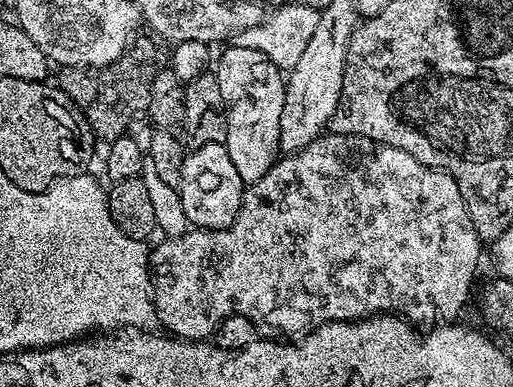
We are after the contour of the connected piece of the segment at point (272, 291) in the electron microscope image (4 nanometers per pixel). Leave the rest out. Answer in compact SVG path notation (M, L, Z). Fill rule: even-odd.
M332 131L326 132L324 135L315 138L307 147L303 147L298 153L291 153L282 156L275 162L267 171L267 175L263 175L263 179L252 182L246 188L239 211L235 215L235 219L225 229L199 229L196 227L190 228L188 231L182 233L181 236L166 236L161 239L157 246L152 246L151 252L148 254L147 261L151 266L151 296L153 305L157 308L156 320L161 321L166 325L164 328L168 330L174 338L184 339L186 341L204 341L212 338L216 334L219 323L223 323L223 319L227 319L227 315L243 315L247 319L251 319L251 323L257 325L258 330L265 331L270 329L270 334L273 335L304 335L310 329L317 328L318 325L326 325L329 321L359 321L362 317L375 317L378 313L392 313L400 315L406 321L412 323L414 326L433 327L438 323L453 323L458 320L457 317L465 309L465 304L469 301L469 292L473 289L473 280L477 277L477 264L481 261L481 248L483 242L481 236L475 231L475 223L471 223L471 215L467 215L467 207L463 203L463 195L459 195L459 183L455 183L455 179L450 173L444 173L441 169L431 169L429 166L419 163L419 159L415 159L411 155L407 155L407 151L399 151L399 147L391 147L384 145L378 141L372 141L366 137L356 137L350 133L334 133Z

